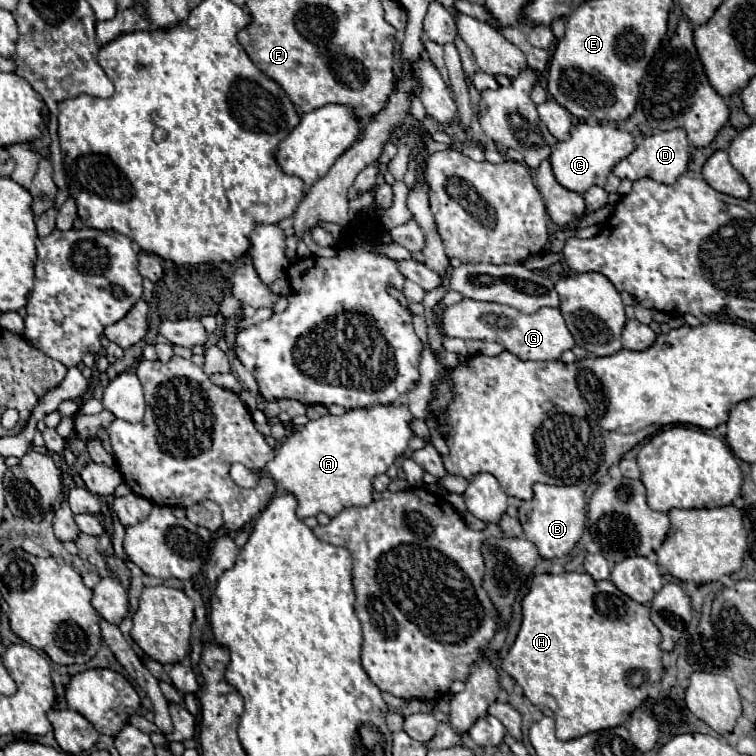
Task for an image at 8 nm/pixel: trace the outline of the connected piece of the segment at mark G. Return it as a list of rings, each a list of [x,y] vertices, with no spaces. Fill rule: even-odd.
[[[462,299],[460,303],[444,309],[444,333],[448,337],[460,337],[460,339],[496,341],[504,345],[506,351],[518,355],[520,359],[534,359],[534,361],[554,361],[564,351],[574,347],[574,339],[560,311],[552,307],[542,307],[532,315],[524,315],[508,305]]]

